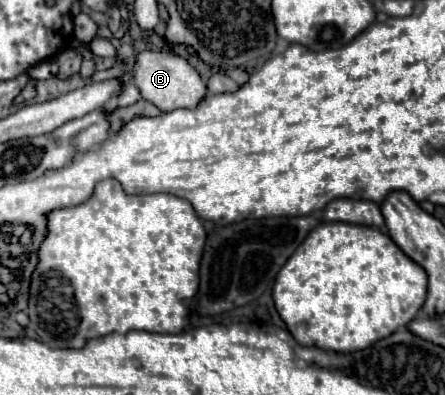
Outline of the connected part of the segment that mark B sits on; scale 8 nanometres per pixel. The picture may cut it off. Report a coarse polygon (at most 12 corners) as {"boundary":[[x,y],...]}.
{"boundary":[[139,53],[133,83],[163,113],[195,109],[207,85],[183,57]]}

